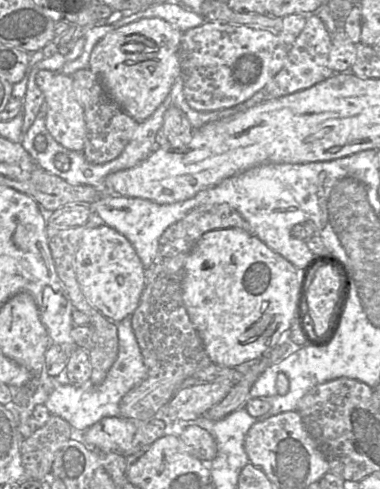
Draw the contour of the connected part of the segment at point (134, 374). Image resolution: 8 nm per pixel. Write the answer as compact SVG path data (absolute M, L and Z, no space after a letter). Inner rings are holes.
M126 317L117 325L118 356L100 385L88 384L76 387L68 384L56 384L44 405L52 415L66 420L77 433L84 433L92 425L105 417L119 416L122 398L138 386L147 375L139 345L134 335L131 317Z

